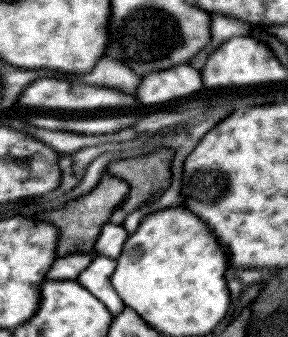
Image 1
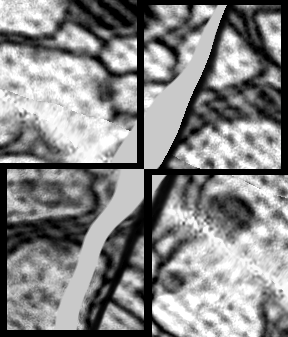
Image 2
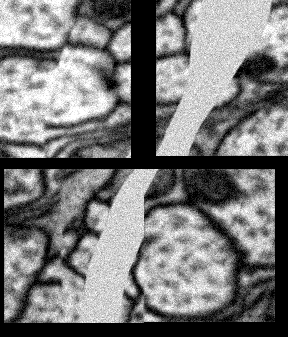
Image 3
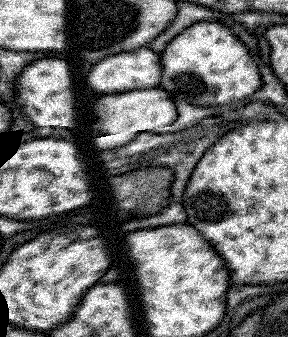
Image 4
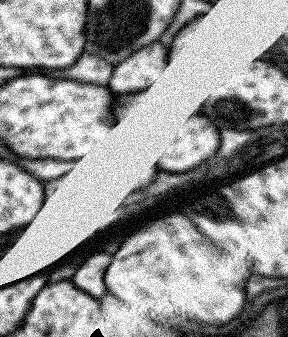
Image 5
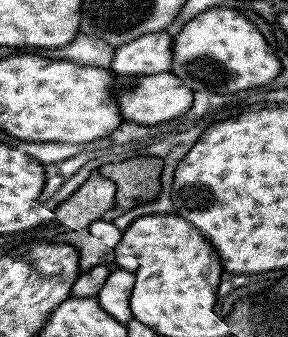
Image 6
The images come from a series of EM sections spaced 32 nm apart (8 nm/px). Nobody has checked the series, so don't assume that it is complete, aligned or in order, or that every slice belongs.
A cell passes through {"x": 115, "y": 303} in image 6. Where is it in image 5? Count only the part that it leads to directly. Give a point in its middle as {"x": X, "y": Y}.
{"x": 90, "y": 276}

